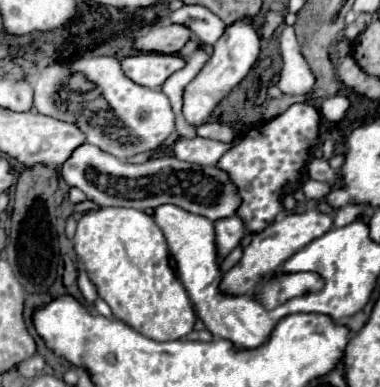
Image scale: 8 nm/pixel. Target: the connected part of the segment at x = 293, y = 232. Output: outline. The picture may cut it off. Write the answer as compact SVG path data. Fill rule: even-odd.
M307 210L301 214L289 214L277 222L273 222L267 230L253 234L253 240L249 246L243 248L243 258L237 266L233 266L219 284L219 290L229 296L243 296L251 292L261 278L265 278L269 272L277 270L285 260L289 260L293 254L297 254L301 248L305 248L311 240L323 236L333 224L333 218L319 212L319 210Z

